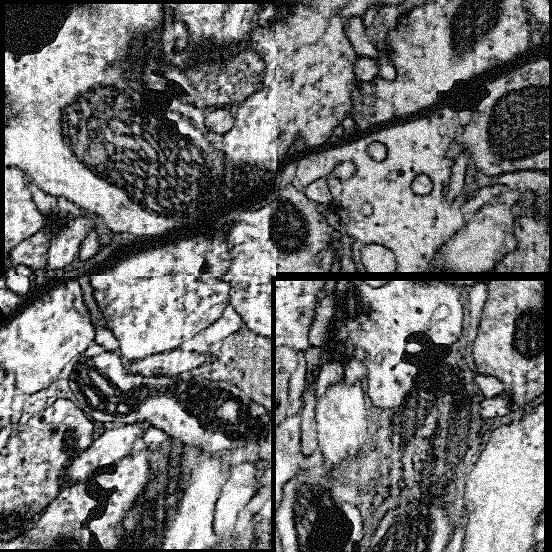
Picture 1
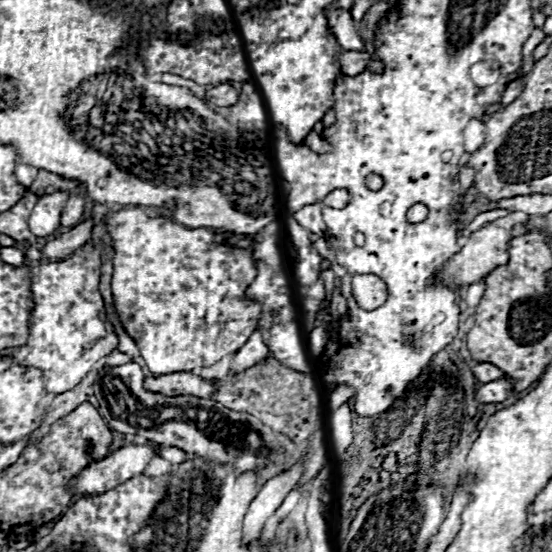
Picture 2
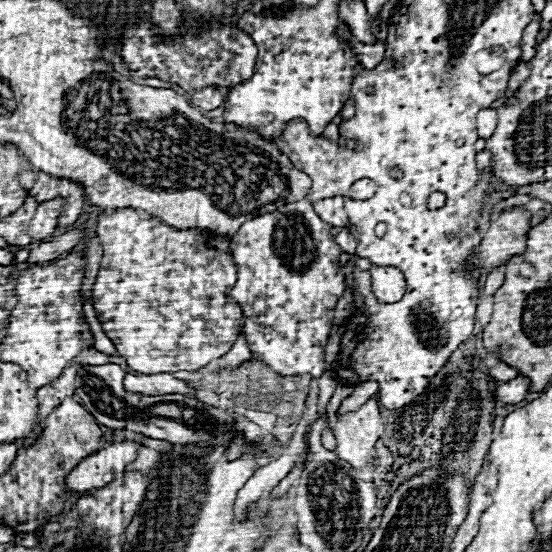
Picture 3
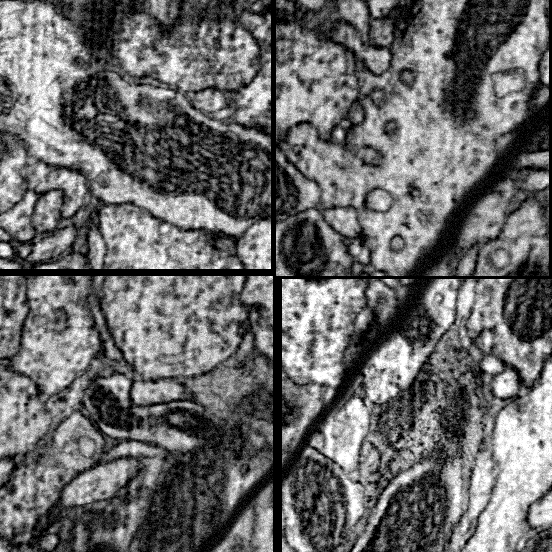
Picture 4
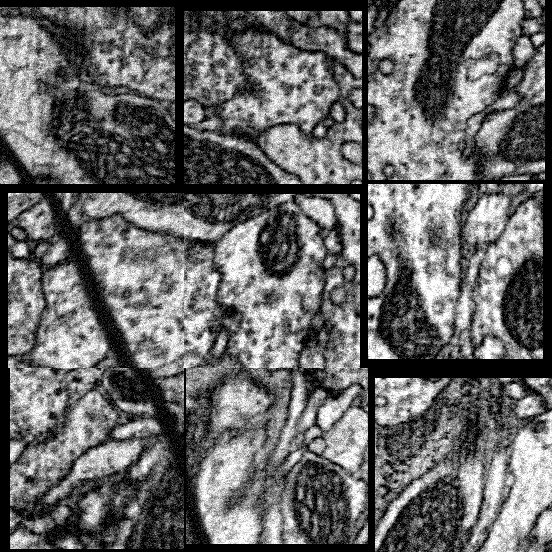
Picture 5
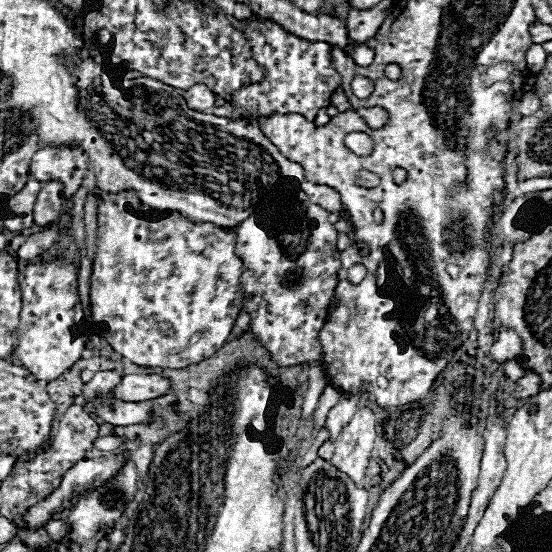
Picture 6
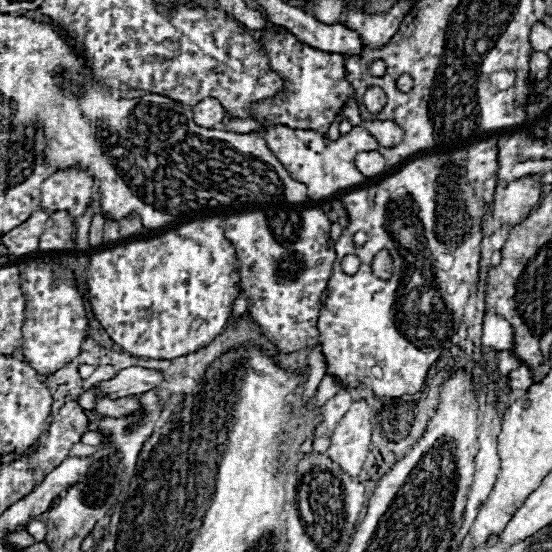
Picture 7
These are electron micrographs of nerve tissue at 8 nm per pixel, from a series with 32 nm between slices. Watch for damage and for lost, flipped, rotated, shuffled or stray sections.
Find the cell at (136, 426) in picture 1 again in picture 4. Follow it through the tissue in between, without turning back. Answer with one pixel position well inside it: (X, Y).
(101, 483)

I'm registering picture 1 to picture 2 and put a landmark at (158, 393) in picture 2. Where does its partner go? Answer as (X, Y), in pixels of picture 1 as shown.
(135, 376)

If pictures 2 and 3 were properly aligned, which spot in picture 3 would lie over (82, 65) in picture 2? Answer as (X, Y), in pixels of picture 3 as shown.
(73, 67)

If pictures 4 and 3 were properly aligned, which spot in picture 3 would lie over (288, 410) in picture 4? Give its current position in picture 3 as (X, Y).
(272, 398)

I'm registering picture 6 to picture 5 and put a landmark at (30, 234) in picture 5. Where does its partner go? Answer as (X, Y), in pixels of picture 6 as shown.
(9, 226)

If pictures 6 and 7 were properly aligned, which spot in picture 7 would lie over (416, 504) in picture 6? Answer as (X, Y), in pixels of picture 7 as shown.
(412, 499)

